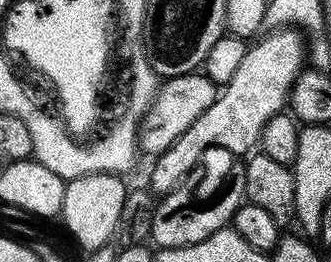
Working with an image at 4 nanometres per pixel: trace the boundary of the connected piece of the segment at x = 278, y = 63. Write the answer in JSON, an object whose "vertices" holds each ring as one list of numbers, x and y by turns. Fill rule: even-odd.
{"vertices":[[282,28,270,32,263,38,265,39,261,40,257,45,252,44,248,48,244,59,241,59,240,66,237,67,236,74,224,86,212,107,209,107,204,115,199,116,166,152,160,154,154,160,156,163,151,171,151,185,149,184,149,187,156,196,162,197,166,193,171,193,186,178,187,174,197,167,195,166,197,161,210,146,224,147,225,150,231,151,235,155,241,155,241,157,252,152,258,146,264,124,273,115,284,110,291,88,304,68,307,47,302,34,292,28]]}

